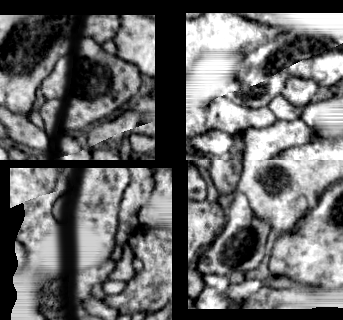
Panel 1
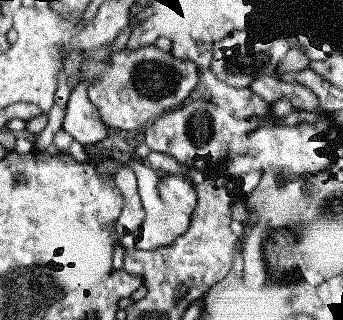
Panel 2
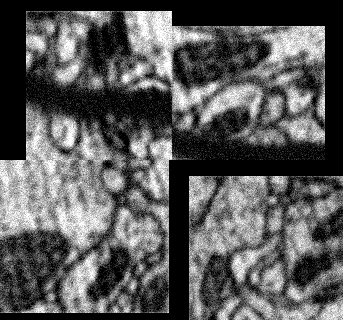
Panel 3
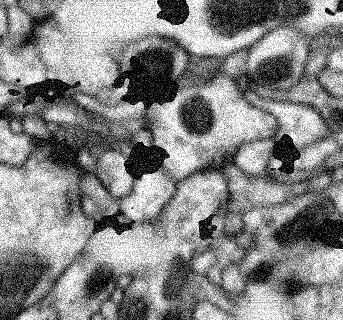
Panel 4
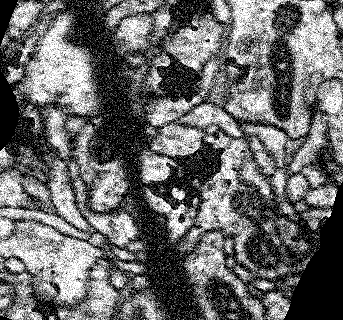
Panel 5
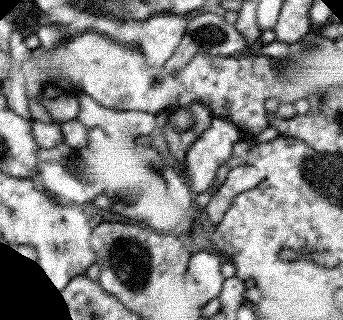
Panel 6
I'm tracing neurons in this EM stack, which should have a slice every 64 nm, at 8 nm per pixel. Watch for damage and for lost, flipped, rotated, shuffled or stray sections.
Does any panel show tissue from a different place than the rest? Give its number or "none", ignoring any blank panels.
none

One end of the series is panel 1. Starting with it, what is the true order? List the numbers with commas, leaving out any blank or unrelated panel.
1, 6, 2, 5, 3, 4

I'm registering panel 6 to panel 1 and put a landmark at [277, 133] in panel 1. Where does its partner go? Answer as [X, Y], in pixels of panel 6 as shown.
[101, 125]

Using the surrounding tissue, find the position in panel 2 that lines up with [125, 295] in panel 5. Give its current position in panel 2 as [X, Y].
[5, 136]

